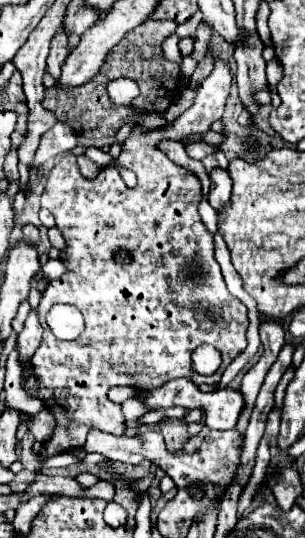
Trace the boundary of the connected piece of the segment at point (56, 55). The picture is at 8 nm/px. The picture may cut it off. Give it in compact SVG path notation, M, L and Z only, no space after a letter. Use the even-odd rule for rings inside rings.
M57 33L51 41L51 53L49 53L49 59L47 59L47 71L53 75L55 81L59 81L61 77L61 67L67 59L67 55L71 53L71 47L69 47L69 41L67 41L67 33Z

